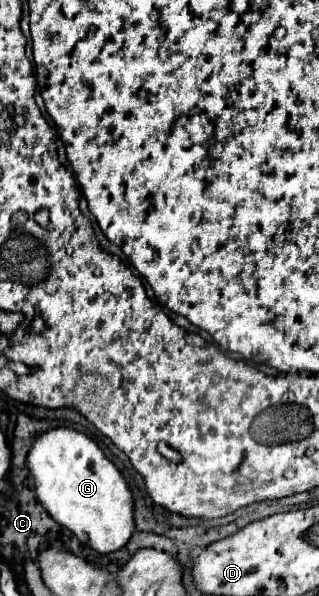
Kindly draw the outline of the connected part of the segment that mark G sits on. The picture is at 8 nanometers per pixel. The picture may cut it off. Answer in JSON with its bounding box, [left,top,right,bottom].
[25,427,135,553]

